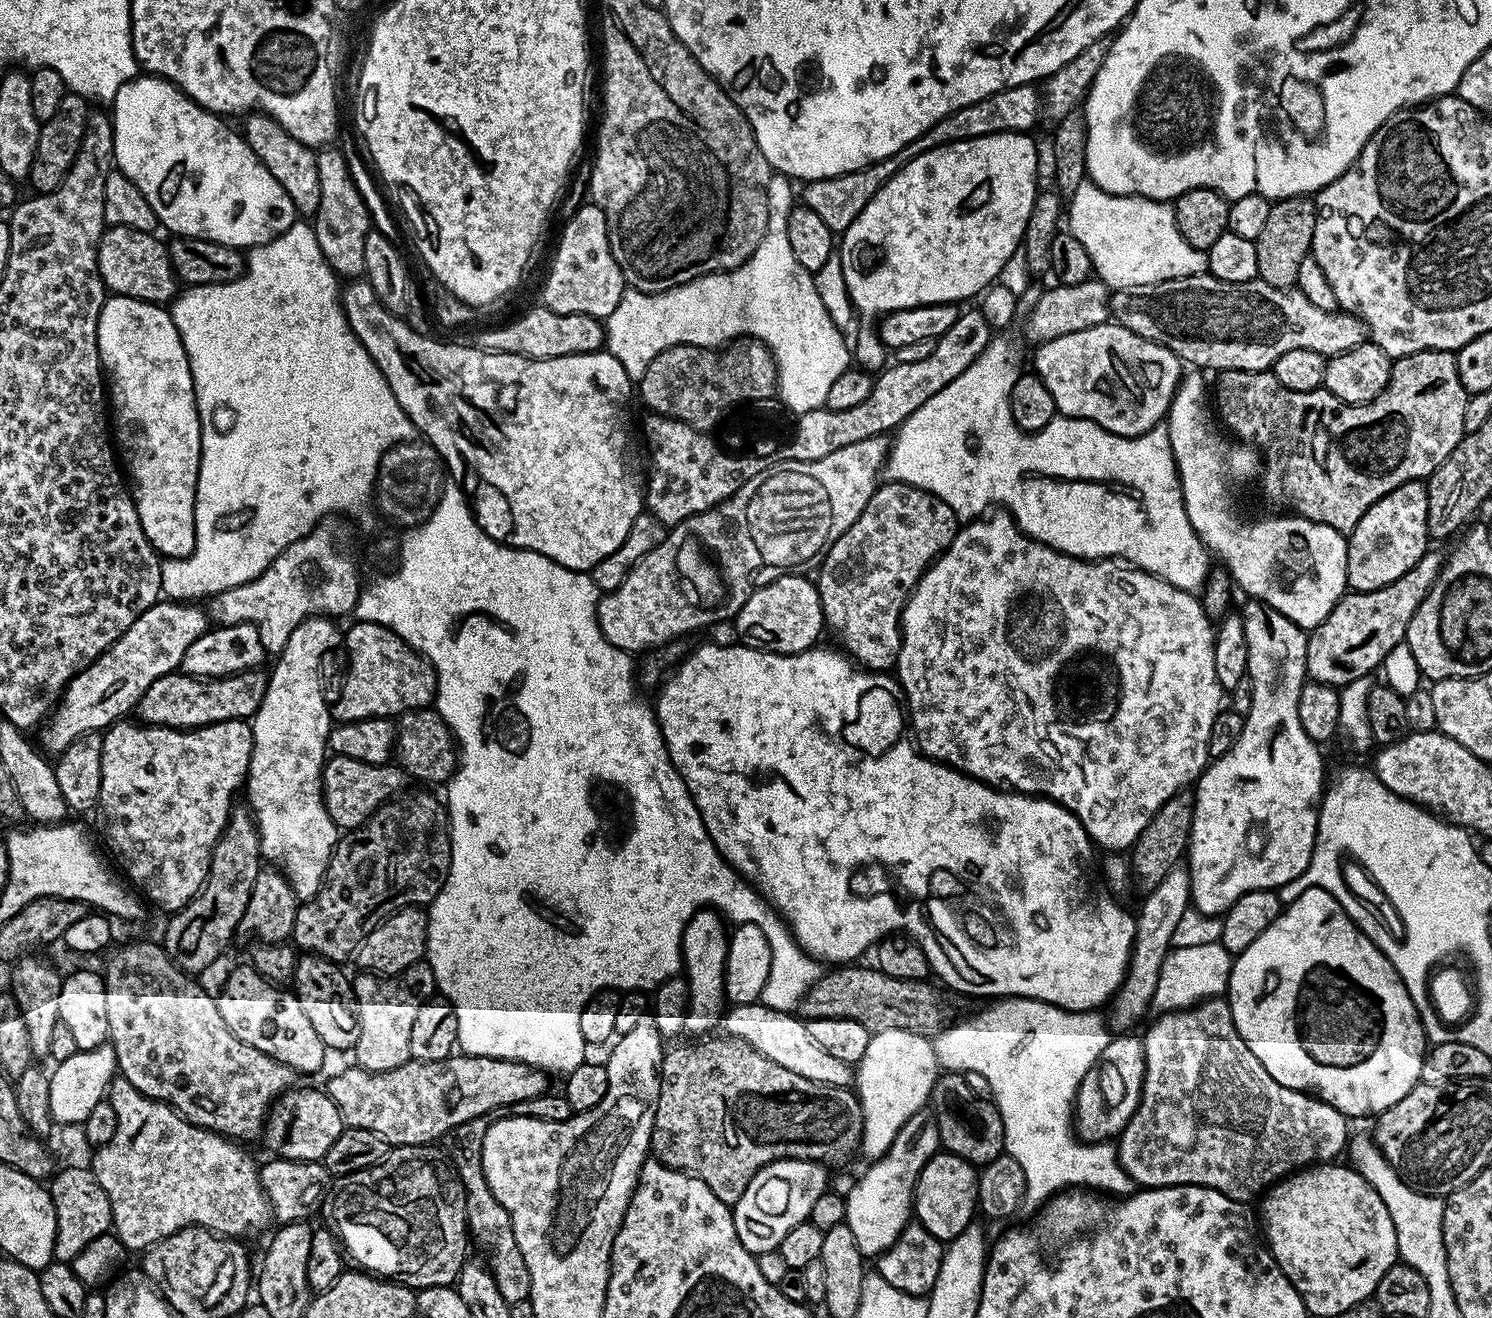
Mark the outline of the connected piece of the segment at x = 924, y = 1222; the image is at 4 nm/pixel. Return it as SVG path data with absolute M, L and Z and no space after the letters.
M941 1150L930 1158L930 1162L926 1162L926 1166L922 1166L922 1174L918 1174L914 1216L922 1227L934 1234L934 1238L949 1242L962 1234L966 1226L974 1220L978 1212L978 1198L977 1165L958 1158L952 1152Z

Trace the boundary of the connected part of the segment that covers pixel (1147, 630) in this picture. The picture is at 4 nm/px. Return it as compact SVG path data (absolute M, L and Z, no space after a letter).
M1007 510L993 511L983 518L977 518L965 523L957 531L954 542L950 542L950 546L933 560L931 566L922 574L922 578L917 580L916 588L908 598L908 605L900 613L900 637L902 638L902 646L898 654L894 675L900 682L900 689L904 692L906 712L910 717L910 732L914 737L916 747L920 749L921 753L929 756L931 760L937 760L940 764L946 764L950 768L957 768L965 776L972 776L975 780L980 780L984 784L999 786L1004 790L1022 792L1030 796L1043 796L1049 800L1056 801L1056 803L1077 816L1082 822L1084 829L1087 830L1089 838L1099 847L1101 844L1102 847L1108 848L1104 850L1131 849L1136 839L1142 834L1142 830L1146 830L1150 818L1154 818L1154 814L1158 814L1161 806L1171 796L1185 791L1189 785L1199 780L1201 772L1210 763L1208 755L1210 726L1214 726L1214 718L1222 711L1222 704L1220 704L1222 689L1218 682L1218 674L1214 674L1214 642L1216 641L1214 624L1213 621L1208 619L1208 615L1204 613L1203 603L1193 593L1183 592L1182 589L1174 587L1170 582L1166 582L1157 576L1151 576L1150 573L1143 572L1141 568L1133 568L1115 558L1111 560L1079 560L1077 556L1054 550L1050 546L1046 546L1042 542L1027 536L1017 526L1011 512Z

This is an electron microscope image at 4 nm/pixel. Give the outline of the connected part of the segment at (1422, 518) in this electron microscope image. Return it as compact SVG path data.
M1411 480L1398 490L1386 494L1362 514L1358 526L1347 537L1348 588L1353 592L1378 590L1409 572L1430 548L1428 534L1428 485L1424 480Z

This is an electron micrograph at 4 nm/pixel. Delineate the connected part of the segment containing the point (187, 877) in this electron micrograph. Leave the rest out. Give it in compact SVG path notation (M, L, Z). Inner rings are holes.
M121 718L103 733L102 786L100 787L98 812L104 815L104 840L108 843L109 849L107 848L107 851L110 853L110 856L110 851L112 851L113 857L111 856L111 859L113 861L116 859L120 863L121 869L119 868L119 871L149 901L152 899L158 907L169 908L169 913L175 914L180 909L185 908L200 893L200 887L204 885L204 879L208 877L208 867L212 861L212 851L222 834L222 830L226 826L228 816L232 813L234 807L232 799L235 798L236 791L239 788L241 791L245 787L248 779L248 767L250 766L250 754L252 753L252 726L248 720L227 720L217 724L208 724L205 728L181 730L179 728L166 728L158 724L145 724L143 722L131 724L130 721L131 719Z

